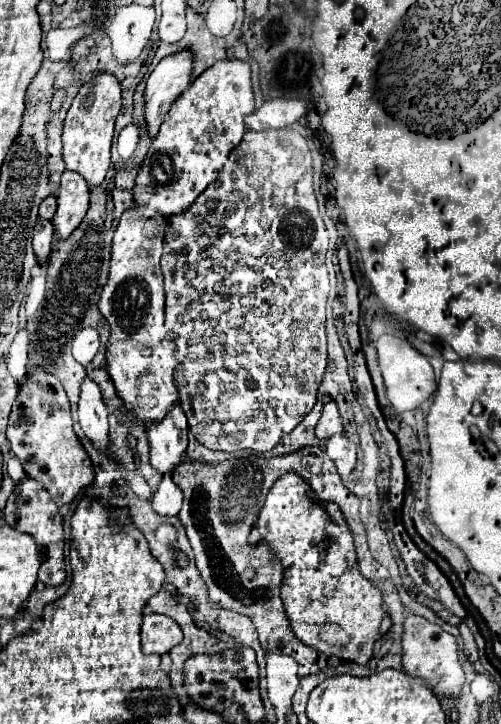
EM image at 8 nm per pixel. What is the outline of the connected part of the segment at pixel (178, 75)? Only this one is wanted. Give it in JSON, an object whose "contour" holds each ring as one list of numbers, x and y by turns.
{"contour":[[179,52,163,58,145,86,145,122,151,138,157,136,163,118,167,116,173,102,191,84,191,56,189,52]]}

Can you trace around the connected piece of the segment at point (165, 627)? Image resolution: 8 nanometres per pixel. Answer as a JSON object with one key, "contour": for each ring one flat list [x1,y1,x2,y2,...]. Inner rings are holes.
{"contour":[[147,614,141,626,143,654,167,654,183,640,183,632,175,620,163,614]]}

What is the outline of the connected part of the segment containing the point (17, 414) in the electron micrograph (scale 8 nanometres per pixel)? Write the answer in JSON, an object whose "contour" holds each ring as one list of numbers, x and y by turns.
{"contour":[[41,368,33,370,33,374,27,376,27,382,19,388,19,396,9,416,7,440,11,442,11,450,23,464,27,476,43,482,57,506,69,506,79,492,95,480,93,464,73,432,67,396,59,386,59,380]]}

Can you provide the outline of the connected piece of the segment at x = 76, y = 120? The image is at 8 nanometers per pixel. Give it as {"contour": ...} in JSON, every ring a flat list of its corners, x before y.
{"contour":[[95,74,89,82,85,82,69,112,63,126,63,162,67,170,81,174,89,186,89,190,103,184,107,170,111,166,111,144,115,120,121,110,121,88,111,74]]}

